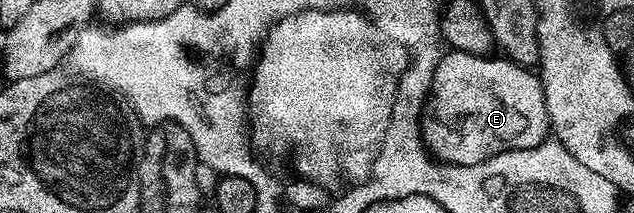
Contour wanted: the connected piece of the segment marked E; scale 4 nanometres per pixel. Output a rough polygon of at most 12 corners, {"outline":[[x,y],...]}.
{"outline":[[448,50],[421,126],[440,163],[548,138],[538,74]]}

